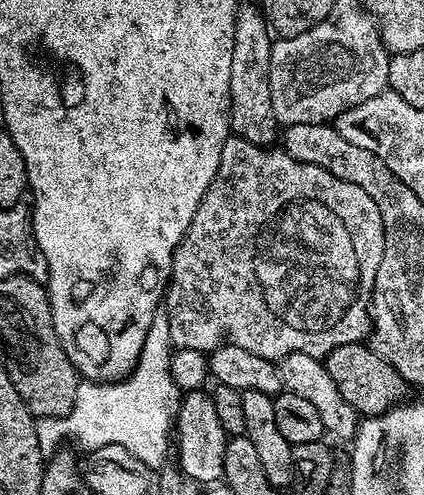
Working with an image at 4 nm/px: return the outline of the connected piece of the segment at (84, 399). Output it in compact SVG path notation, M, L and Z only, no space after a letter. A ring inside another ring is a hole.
M158 313L150 324L142 353L130 376L113 382L80 382L67 416L46 418L45 425L59 437L72 433L83 441L87 451L105 445L121 445L150 470L158 471L169 461L167 448L170 450L173 445L173 426L183 398L183 391L172 377L172 354L168 317Z

